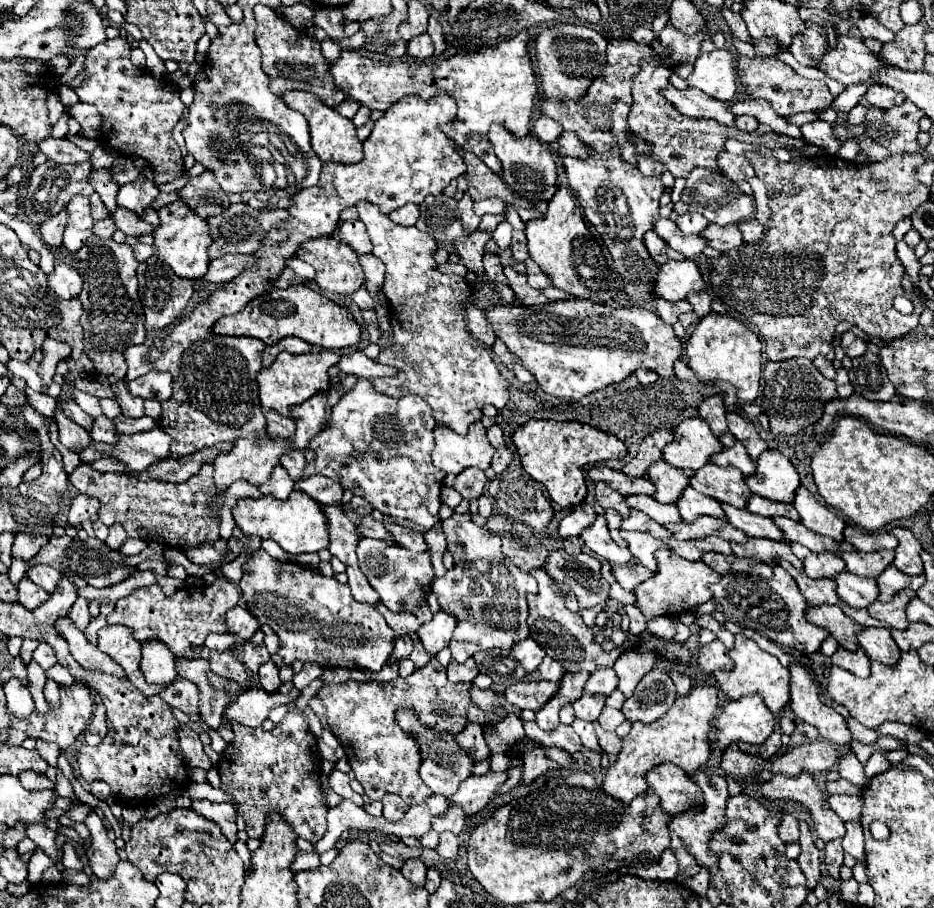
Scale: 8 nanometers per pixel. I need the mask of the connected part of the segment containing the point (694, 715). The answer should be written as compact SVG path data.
M694 686L688 696L677 697L672 709L668 709L668 713L664 713L664 717L660 717L652 725L634 723L632 731L622 739L622 751L618 753L616 763L610 765L604 775L602 791L608 797L614 797L628 805L634 797L648 791L646 773L656 765L674 763L690 775L700 769L710 757L708 731L714 713L718 711L717 692L714 686Z

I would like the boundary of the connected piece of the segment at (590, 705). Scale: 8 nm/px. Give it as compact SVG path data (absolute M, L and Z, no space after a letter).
M584 693L578 701L572 703L574 711L576 711L576 719L584 719L584 721L596 721L602 707L604 707L604 695L588 695Z

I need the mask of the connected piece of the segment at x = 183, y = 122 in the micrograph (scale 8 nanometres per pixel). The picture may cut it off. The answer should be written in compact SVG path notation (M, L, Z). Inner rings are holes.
M186 108L182 114L180 121L176 124L173 129L173 137L176 140L177 144L179 144L180 151L182 156L185 156L188 152L186 149L186 144L182 132L187 125L187 116L189 114L189 110Z

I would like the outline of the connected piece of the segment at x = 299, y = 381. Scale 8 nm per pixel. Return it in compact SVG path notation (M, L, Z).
M282 351L276 361L268 367L262 369L258 375L258 385L260 385L260 403L262 411L266 413L268 409L276 409L276 413L290 417L290 407L300 405L308 401L312 395L320 393L320 389L328 389L328 369L340 361L340 355L334 351L310 351L306 355L292 355Z

